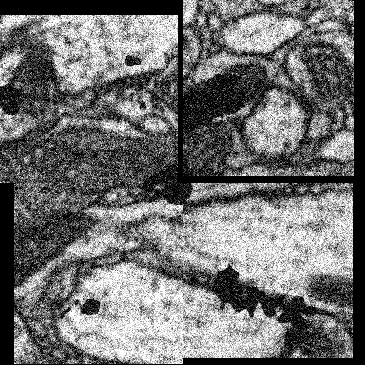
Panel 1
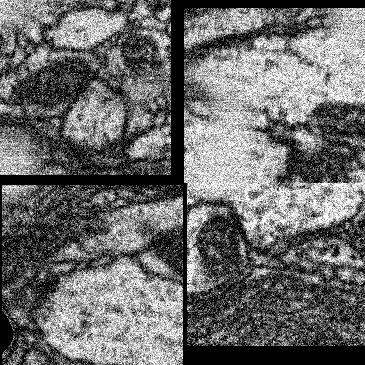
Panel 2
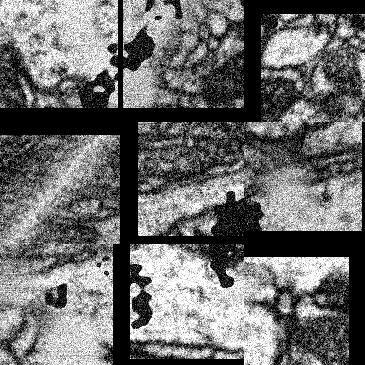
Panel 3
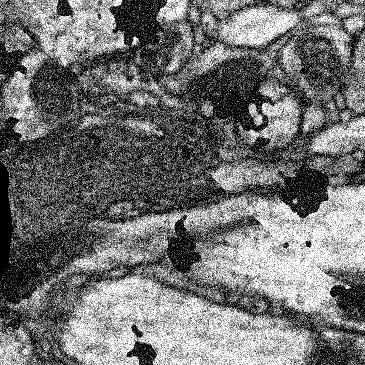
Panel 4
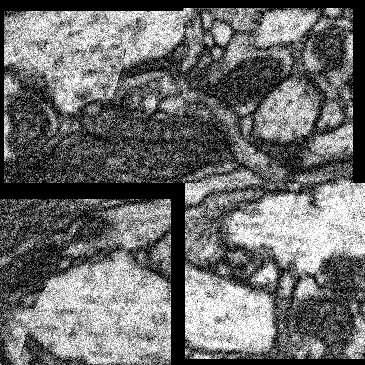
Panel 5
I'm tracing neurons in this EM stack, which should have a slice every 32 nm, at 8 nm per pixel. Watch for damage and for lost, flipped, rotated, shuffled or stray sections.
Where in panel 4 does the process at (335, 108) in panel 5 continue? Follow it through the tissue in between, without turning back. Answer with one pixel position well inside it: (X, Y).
(314, 119)

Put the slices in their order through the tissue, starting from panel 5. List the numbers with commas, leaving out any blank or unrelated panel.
5, 3, 2, 4, 1

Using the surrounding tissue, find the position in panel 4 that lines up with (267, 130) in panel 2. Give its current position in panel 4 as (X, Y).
(284, 317)

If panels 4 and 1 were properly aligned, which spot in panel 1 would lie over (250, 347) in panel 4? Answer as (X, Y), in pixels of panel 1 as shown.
(219, 328)

